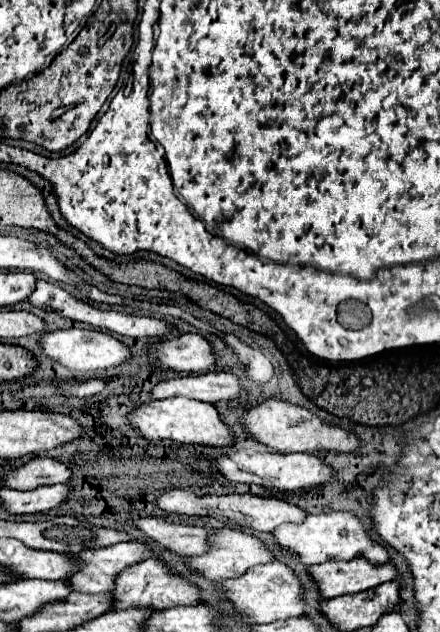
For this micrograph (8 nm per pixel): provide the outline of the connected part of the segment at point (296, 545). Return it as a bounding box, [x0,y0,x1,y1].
[275,512,389,566]

